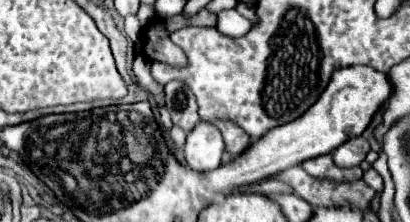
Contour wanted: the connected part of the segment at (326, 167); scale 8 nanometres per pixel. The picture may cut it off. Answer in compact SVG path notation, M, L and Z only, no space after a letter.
M329 154L317 156L313 160L305 160L301 166L309 176L325 178L325 180L333 180L333 182L353 182L353 180L361 180L361 176L363 176L361 168L351 168L351 170L337 168Z

